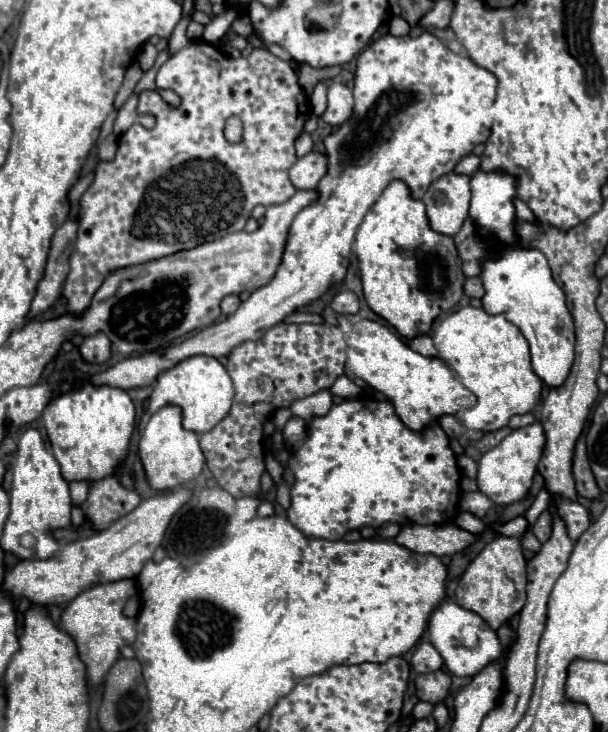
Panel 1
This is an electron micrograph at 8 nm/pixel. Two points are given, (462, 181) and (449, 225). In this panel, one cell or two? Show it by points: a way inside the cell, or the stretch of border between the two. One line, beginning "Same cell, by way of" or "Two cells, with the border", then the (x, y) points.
Same cell, by way of (463, 204), (454, 221)

